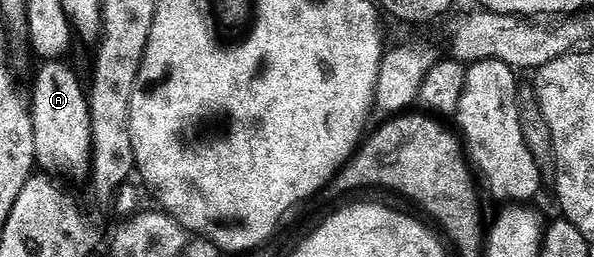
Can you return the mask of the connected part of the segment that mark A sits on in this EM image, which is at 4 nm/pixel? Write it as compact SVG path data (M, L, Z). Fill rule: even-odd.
M64 60L46 61L40 67L33 93L31 89L36 168L50 175L88 174L93 159L93 120L86 86L81 85L72 66Z

